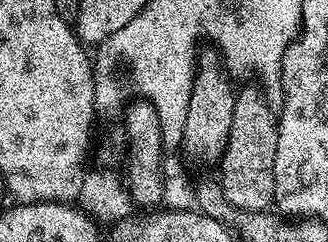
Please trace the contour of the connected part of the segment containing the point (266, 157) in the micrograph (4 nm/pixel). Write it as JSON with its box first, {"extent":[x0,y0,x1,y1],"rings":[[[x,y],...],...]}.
{"extent":[219,88,278,212],"rings":[[[253,88],[236,93],[235,114],[231,118],[231,134],[227,150],[219,166],[221,193],[242,212],[260,212],[273,204],[275,195],[275,150],[278,117],[265,105],[265,96]]]}

